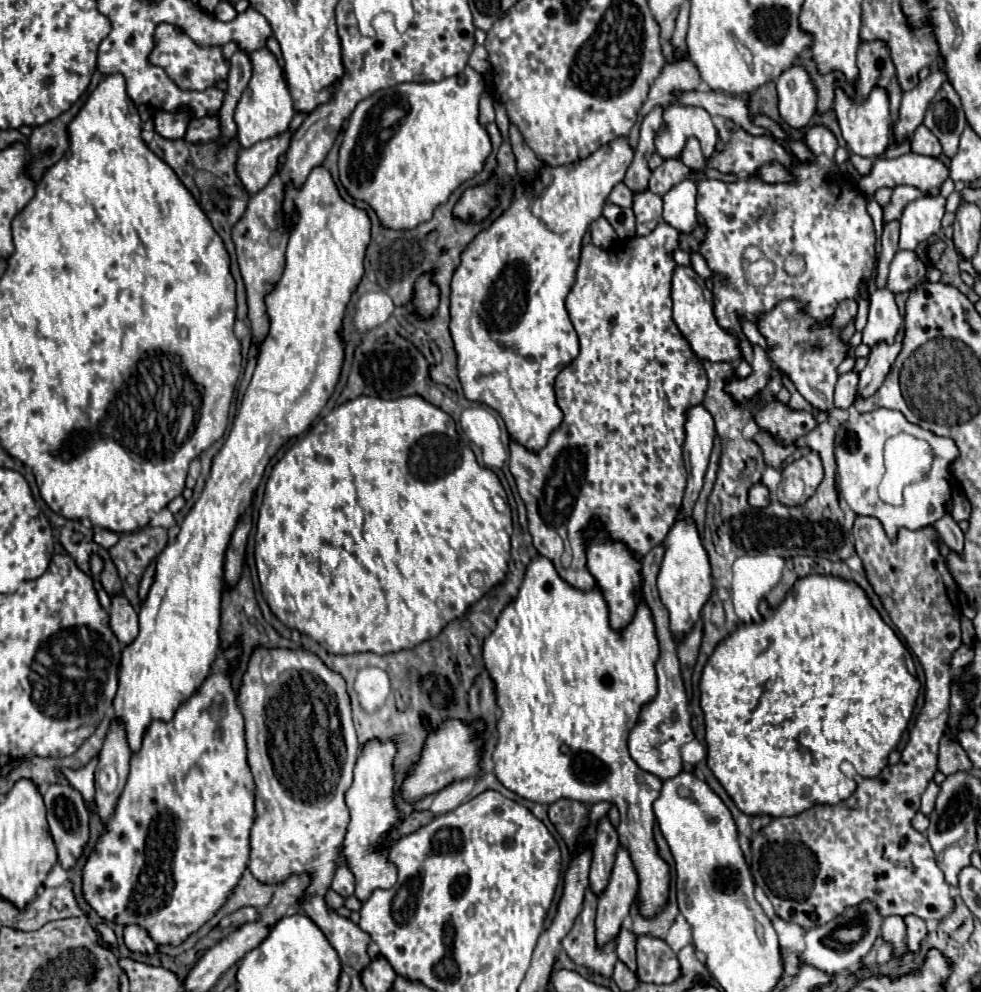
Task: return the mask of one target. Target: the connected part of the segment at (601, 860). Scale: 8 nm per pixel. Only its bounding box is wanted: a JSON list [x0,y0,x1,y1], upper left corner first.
[588,818,618,896]

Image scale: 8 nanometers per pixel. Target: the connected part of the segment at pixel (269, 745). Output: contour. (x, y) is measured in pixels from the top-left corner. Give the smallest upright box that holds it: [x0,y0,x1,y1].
[238,648,372,974]

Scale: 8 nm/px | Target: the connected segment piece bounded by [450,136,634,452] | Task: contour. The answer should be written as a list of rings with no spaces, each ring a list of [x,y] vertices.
[[[620,136],[586,160],[556,168],[542,166],[540,174],[548,176],[548,184],[544,186],[544,176],[540,176],[538,184],[516,194],[510,208],[462,252],[462,262],[454,272],[450,332],[458,354],[458,376],[464,394],[472,402],[494,408],[502,416],[512,440],[530,452],[542,450],[550,434],[562,424],[562,410],[554,396],[554,378],[578,356],[578,336],[570,324],[564,300],[574,284],[582,238],[590,224],[602,216],[610,190],[624,180],[632,158],[634,148],[626,136]]]

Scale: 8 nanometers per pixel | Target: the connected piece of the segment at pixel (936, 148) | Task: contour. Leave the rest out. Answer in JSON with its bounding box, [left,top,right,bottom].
[912,126,942,156]

